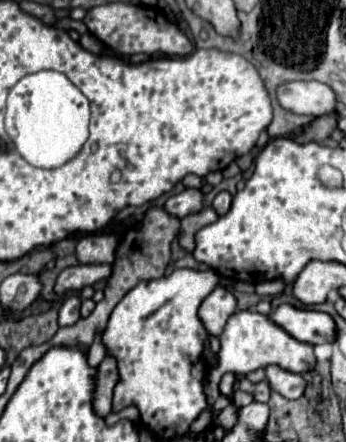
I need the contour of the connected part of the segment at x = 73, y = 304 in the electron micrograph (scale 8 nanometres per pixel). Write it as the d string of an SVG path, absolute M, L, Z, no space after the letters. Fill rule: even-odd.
M72 295L62 303L62 307L58 311L58 325L60 327L74 325L78 319L80 319L80 297Z

